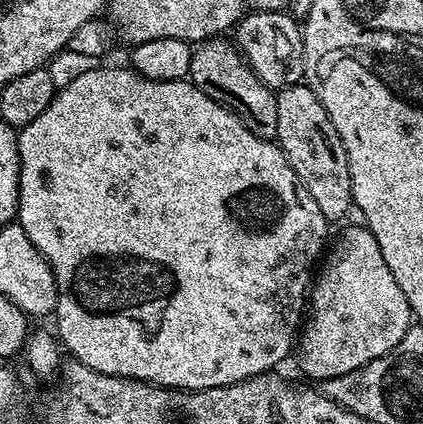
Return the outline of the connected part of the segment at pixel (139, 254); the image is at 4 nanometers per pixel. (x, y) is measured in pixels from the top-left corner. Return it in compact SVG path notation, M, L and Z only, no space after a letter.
M101 66L87 71L86 74L79 75L70 85L59 89L55 98L50 102L50 106L46 106L46 110L42 110L42 114L38 114L38 118L34 118L34 122L30 122L25 128L19 129L16 145L20 155L20 197L16 207L16 220L22 226L22 230L26 230L30 242L34 242L36 249L42 253L46 262L52 268L52 273L56 279L56 289L58 290L54 313L54 321L56 320L54 332L62 345L63 351L71 359L77 360L82 366L90 366L90 370L98 370L102 374L125 376L131 380L141 380L147 384L157 384L163 388L179 388L186 392L197 392L207 388L230 386L243 380L249 380L251 376L260 376L263 372L271 372L277 367L275 364L280 364L287 358L288 351L291 348L293 351L298 340L298 333L302 327L302 317L306 312L306 297L310 292L310 281L314 276L311 268L314 267L313 269L315 269L317 267L318 261L325 251L324 239L328 236L330 221L322 214L322 210L318 210L318 202L314 202L314 198L310 198L310 190L306 190L306 186L300 181L298 174L294 174L294 170L279 143L258 138L240 121L236 113L231 112L225 104L220 103L214 97L202 94L202 90L198 90L198 86L194 86L191 79L151 80L142 74L138 74L136 69L131 66L125 66L125 68Z

